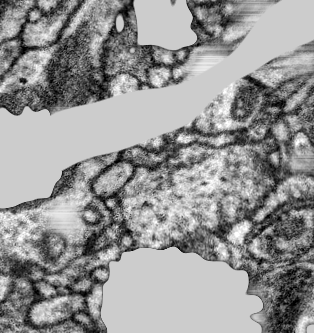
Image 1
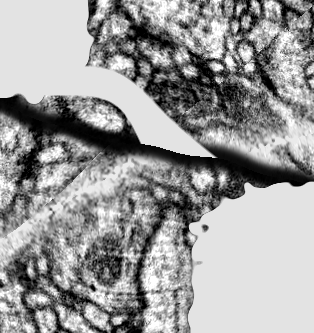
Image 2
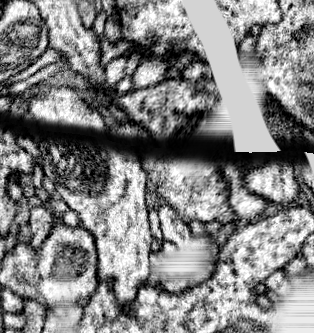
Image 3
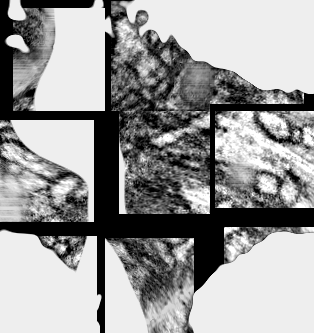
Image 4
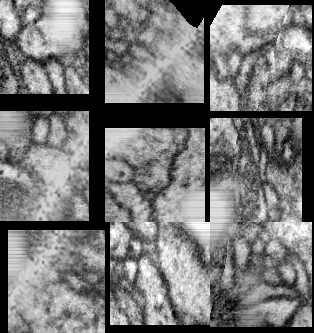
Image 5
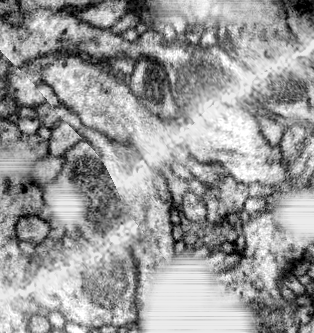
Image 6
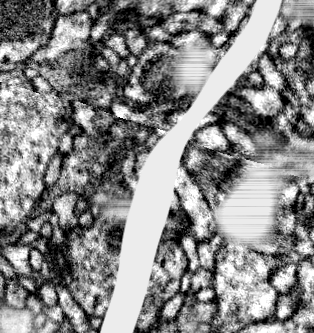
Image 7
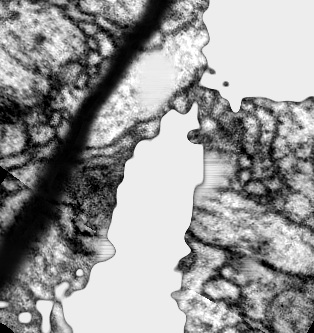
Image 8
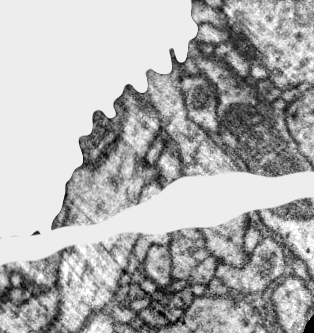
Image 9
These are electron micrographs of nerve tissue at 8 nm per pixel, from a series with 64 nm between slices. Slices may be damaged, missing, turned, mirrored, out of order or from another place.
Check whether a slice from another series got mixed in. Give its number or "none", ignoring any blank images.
1

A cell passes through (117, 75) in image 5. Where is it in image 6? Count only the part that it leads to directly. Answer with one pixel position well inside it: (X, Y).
(194, 209)

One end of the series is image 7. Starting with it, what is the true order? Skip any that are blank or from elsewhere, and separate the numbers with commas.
7, 4, 2, 8, 6, 9, 3, 5

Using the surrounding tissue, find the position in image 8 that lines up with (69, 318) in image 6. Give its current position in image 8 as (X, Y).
(231, 326)

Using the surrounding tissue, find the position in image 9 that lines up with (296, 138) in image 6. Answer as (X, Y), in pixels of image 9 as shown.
(269, 245)

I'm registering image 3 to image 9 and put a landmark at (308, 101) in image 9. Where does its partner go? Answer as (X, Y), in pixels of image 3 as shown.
(269, 39)

